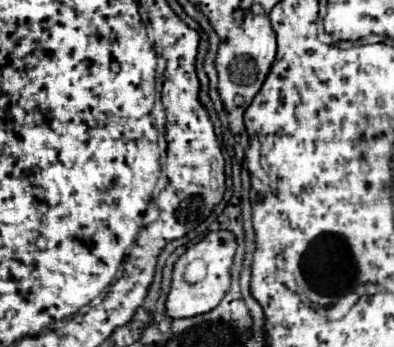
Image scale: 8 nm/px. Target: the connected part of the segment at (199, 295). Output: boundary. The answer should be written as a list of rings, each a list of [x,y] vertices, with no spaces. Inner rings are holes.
[[[211,231],[201,243],[189,247],[187,253],[181,255],[181,259],[175,263],[175,269],[173,269],[173,285],[171,285],[167,303],[165,303],[167,315],[173,319],[181,319],[181,317],[195,317],[195,315],[201,315],[201,313],[215,309],[219,305],[219,301],[225,297],[225,293],[229,291],[231,265],[233,265],[235,251],[237,251],[237,241],[235,241],[235,235],[231,231]],[[195,259],[203,259],[207,263],[207,275],[203,281],[191,285],[185,281],[183,273],[185,273],[185,267]]]

